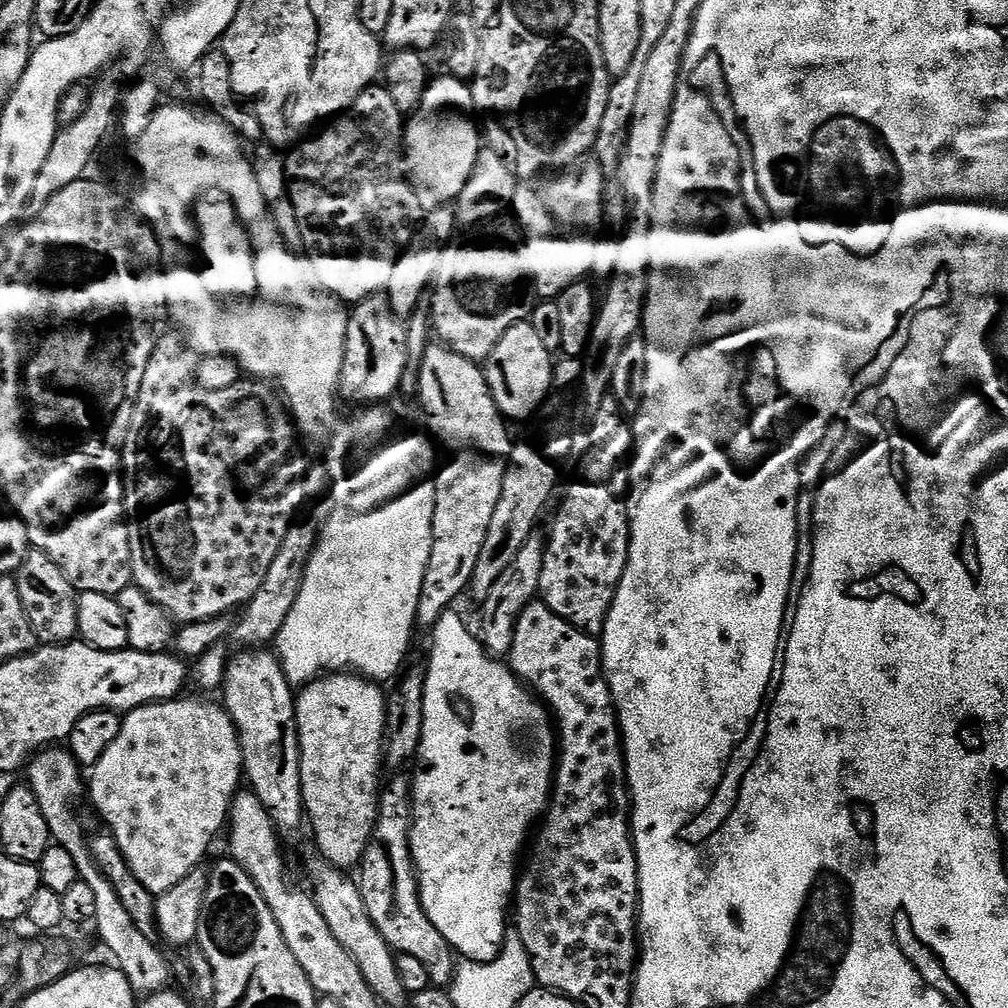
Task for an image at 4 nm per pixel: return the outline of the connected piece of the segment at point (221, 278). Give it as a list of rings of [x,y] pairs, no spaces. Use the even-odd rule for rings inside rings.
[[[208,194],[194,205],[194,232],[200,236],[200,252],[208,267],[208,286],[217,297],[250,296],[257,293],[258,274],[256,257],[247,228],[240,222],[240,215],[232,201],[220,194]]]

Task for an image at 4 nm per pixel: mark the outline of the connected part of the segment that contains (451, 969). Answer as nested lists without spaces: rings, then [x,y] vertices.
[[[396,774],[391,779],[381,791],[376,825],[358,865],[362,902],[366,902],[366,914],[370,914],[370,922],[374,922],[378,934],[386,938],[392,951],[418,958],[418,962],[426,966],[426,974],[430,974],[430,985],[447,989],[456,973],[458,956],[446,938],[438,934],[434,922],[426,918],[426,910],[420,901],[420,883],[416,881],[416,867],[412,864],[410,846],[412,778],[408,774]]]

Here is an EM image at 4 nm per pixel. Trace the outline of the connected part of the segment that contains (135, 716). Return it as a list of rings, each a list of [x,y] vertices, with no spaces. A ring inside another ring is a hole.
[[[177,698],[157,704],[147,704],[127,713],[120,721],[118,738],[114,738],[114,742],[106,750],[106,754],[102,754],[102,758],[98,758],[98,762],[90,769],[90,796],[92,792],[93,806],[100,811],[101,818],[108,823],[107,831],[118,842],[130,870],[134,870],[134,878],[138,878],[138,882],[142,882],[142,886],[146,886],[146,890],[150,890],[155,897],[164,895],[164,892],[172,889],[173,886],[178,886],[178,882],[182,882],[182,878],[186,878],[186,874],[190,874],[205,863],[204,855],[207,854],[208,847],[215,842],[219,832],[225,831],[226,825],[229,823],[232,799],[235,798],[237,792],[241,791],[244,776],[244,755],[238,738],[238,730],[223,703],[216,701],[215,704],[212,698],[204,698],[208,700],[184,699]]]

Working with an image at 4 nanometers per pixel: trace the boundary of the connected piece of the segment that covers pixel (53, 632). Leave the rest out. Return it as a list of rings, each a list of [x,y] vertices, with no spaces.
[[[32,550],[14,575],[22,606],[26,606],[26,618],[30,618],[30,626],[34,626],[37,641],[44,646],[75,641],[78,636],[78,593],[66,574],[62,574],[46,554]]]

